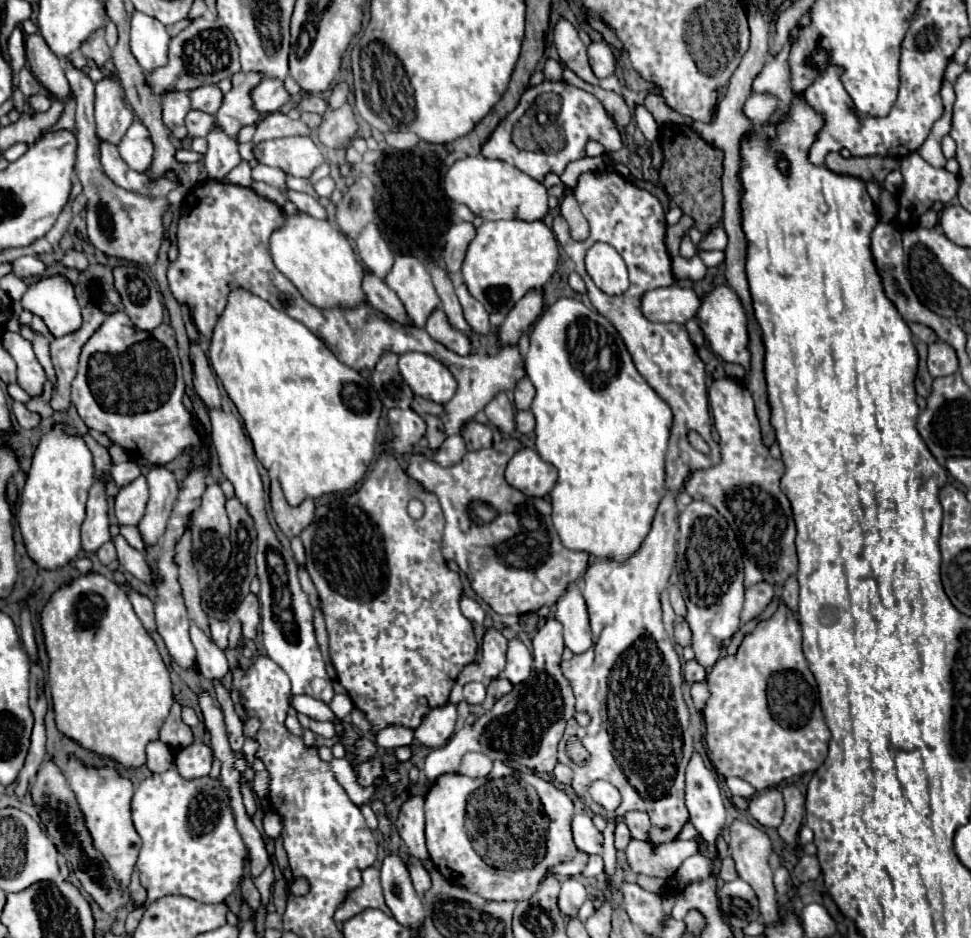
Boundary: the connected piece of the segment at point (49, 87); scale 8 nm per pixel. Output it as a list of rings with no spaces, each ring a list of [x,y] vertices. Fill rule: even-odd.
[[[40,33],[26,37],[26,59],[32,69],[32,75],[36,75],[40,85],[44,85],[46,91],[50,91],[50,95],[54,95],[66,105],[72,91],[64,75],[64,67],[60,59],[52,55],[50,47],[44,43]]]

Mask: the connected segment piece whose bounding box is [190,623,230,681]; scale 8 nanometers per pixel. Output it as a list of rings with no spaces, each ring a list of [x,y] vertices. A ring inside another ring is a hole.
[[[190,623],[190,637],[196,647],[196,665],[200,675],[222,681],[230,673],[224,651],[220,651],[194,623]]]

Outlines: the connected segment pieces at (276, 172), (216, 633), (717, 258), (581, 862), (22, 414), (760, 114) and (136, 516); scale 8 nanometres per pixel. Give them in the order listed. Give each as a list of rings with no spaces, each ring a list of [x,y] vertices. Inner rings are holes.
[[[258,163],[256,167],[252,167],[252,179],[254,181],[264,181],[264,183],[272,185],[272,181],[284,181],[286,173],[280,171],[278,167],[268,167],[268,165]]]
[[[210,617],[210,631],[212,631],[212,641],[214,641],[220,649],[226,649],[226,643],[228,643],[228,631],[230,631],[228,623]]]
[[[696,251],[698,253],[698,257],[702,259],[702,263],[706,265],[706,267],[716,267],[716,265],[720,265],[722,261],[724,261],[724,251]]]
[[[580,851],[572,861],[556,865],[554,869],[550,869],[550,873],[560,875],[560,877],[574,877],[574,875],[580,875],[582,873],[582,869],[586,867],[586,863],[588,863],[588,855]]]
[[[14,401],[14,405],[12,405],[12,413],[14,413],[18,425],[24,427],[24,429],[32,429],[32,427],[36,427],[36,425],[40,423],[40,415],[28,411],[26,405],[20,403],[20,401]]]
[[[750,95],[744,103],[744,115],[750,119],[752,127],[760,129],[768,117],[778,109],[778,99],[774,95]]]
[[[140,475],[130,485],[122,487],[116,495],[116,519],[120,525],[136,525],[148,503],[148,483],[146,477]]]

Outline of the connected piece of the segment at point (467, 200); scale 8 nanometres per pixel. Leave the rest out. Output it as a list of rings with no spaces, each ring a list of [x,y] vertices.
[[[466,157],[456,161],[446,173],[446,193],[454,203],[464,203],[474,215],[482,219],[522,219],[522,221],[542,221],[548,213],[548,191],[546,187],[524,175],[520,169],[486,157]]]

